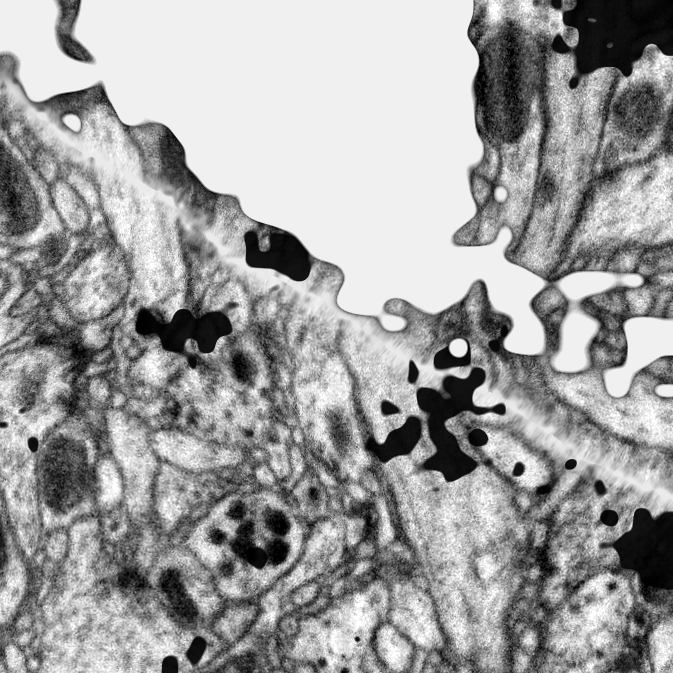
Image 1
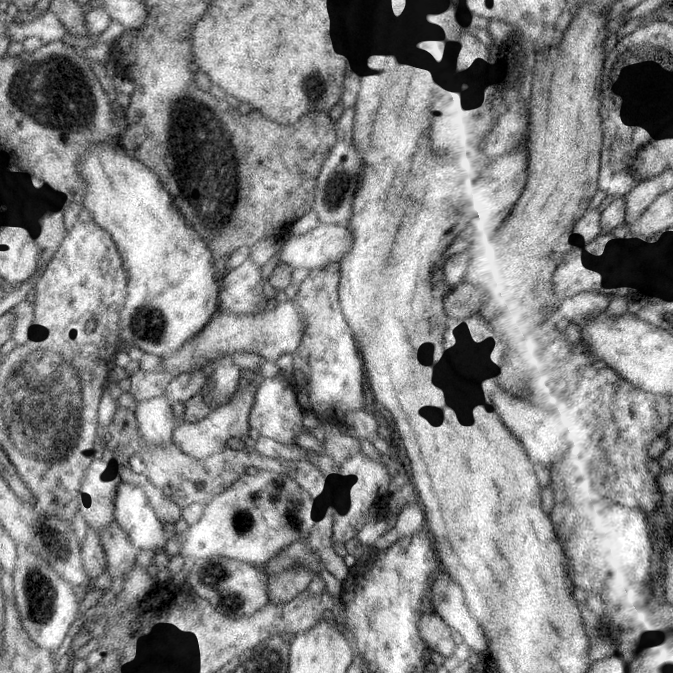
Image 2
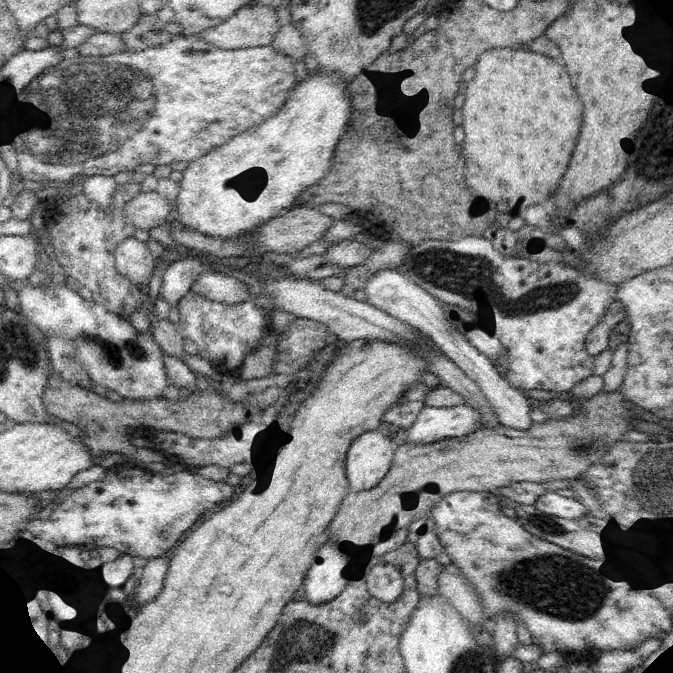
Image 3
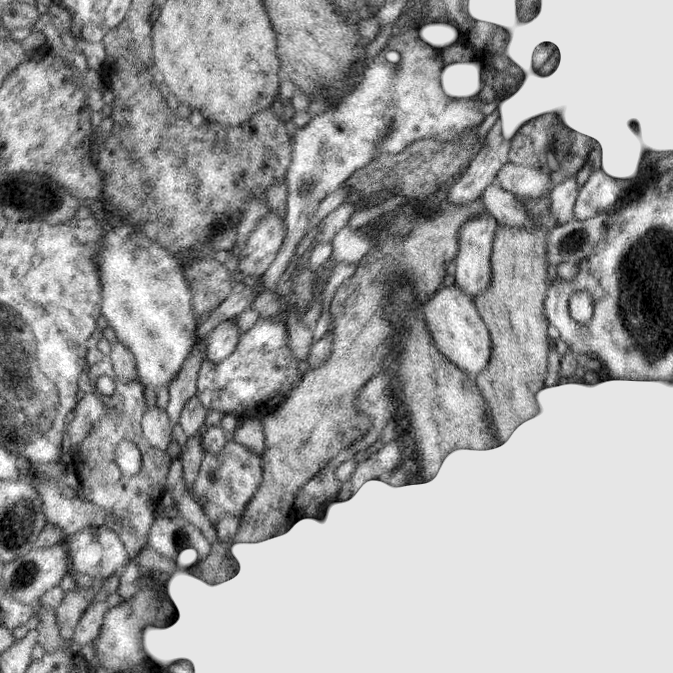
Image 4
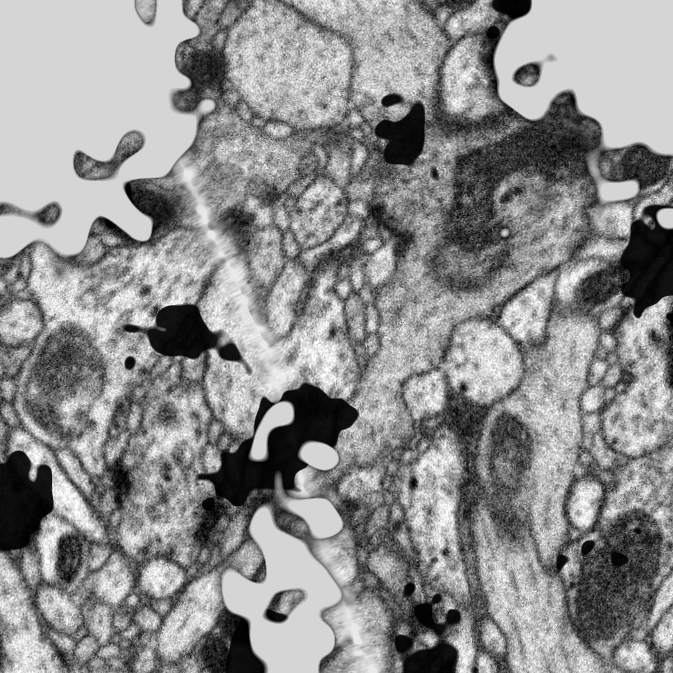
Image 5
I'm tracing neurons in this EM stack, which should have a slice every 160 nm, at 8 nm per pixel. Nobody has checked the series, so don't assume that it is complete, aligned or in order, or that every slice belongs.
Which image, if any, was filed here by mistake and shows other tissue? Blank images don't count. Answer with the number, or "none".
none

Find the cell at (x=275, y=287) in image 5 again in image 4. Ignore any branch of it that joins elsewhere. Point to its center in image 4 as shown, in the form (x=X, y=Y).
(x=221, y=340)

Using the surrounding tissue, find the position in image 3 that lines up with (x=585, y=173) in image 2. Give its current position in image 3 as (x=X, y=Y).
(x=563, y=468)

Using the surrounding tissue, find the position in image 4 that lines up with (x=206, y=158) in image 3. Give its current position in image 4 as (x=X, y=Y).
(x=90, y=304)

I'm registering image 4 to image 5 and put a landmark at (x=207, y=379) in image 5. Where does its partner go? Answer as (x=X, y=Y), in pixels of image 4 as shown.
(x=139, y=361)

